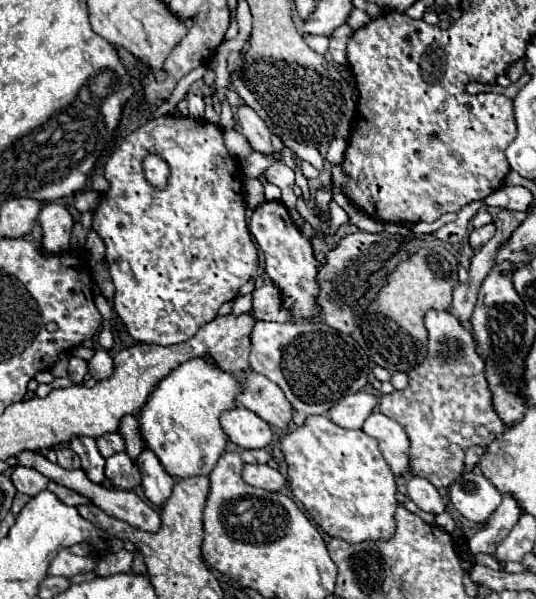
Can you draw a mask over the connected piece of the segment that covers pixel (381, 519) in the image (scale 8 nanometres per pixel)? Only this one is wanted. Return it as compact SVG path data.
M313 415L303 427L281 439L281 451L287 461L291 493L327 535L341 537L347 543L389 539L393 535L393 513L397 507L395 477L373 437L361 429L343 429L325 415Z

